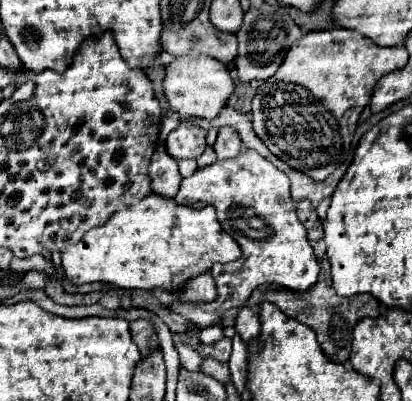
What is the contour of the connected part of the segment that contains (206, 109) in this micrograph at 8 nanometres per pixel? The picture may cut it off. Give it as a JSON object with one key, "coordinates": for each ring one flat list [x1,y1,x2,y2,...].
{"coordinates":[[182,56,176,58,164,76,164,94,170,102,172,112,178,112,180,118,206,118,214,120,226,106,230,96,234,94,234,80,228,68,210,56]]}

